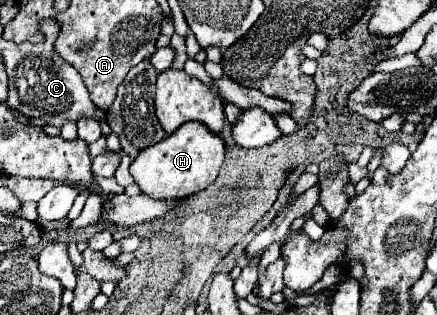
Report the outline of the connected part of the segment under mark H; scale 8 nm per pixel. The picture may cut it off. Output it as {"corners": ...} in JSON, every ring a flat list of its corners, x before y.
{"corners":[[186,122,162,142,144,148,130,166,134,182,144,194,160,200,180,200,208,188,224,162,224,140,200,122]]}

